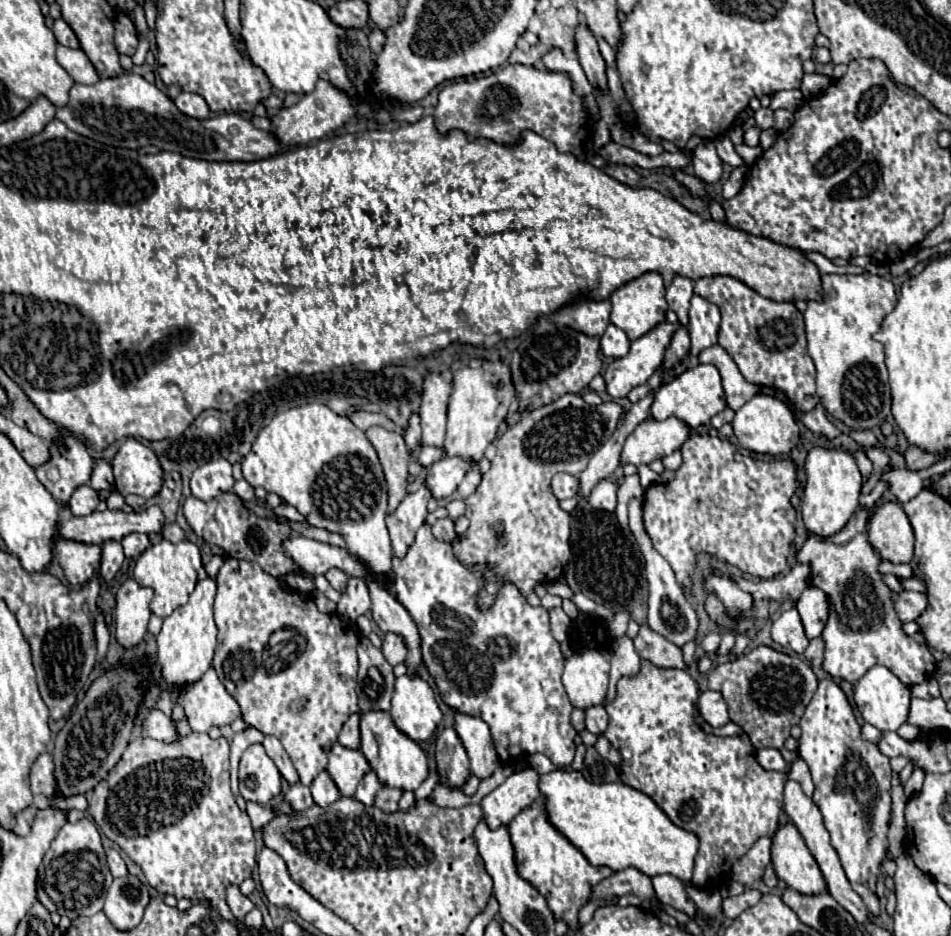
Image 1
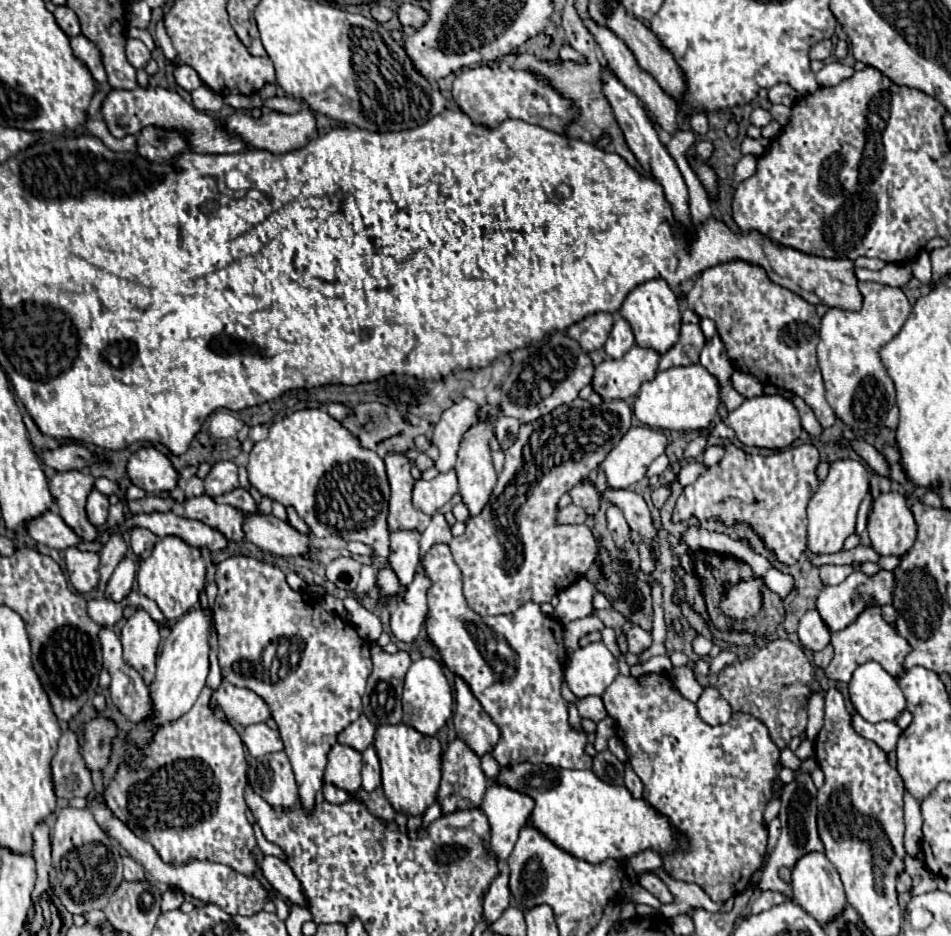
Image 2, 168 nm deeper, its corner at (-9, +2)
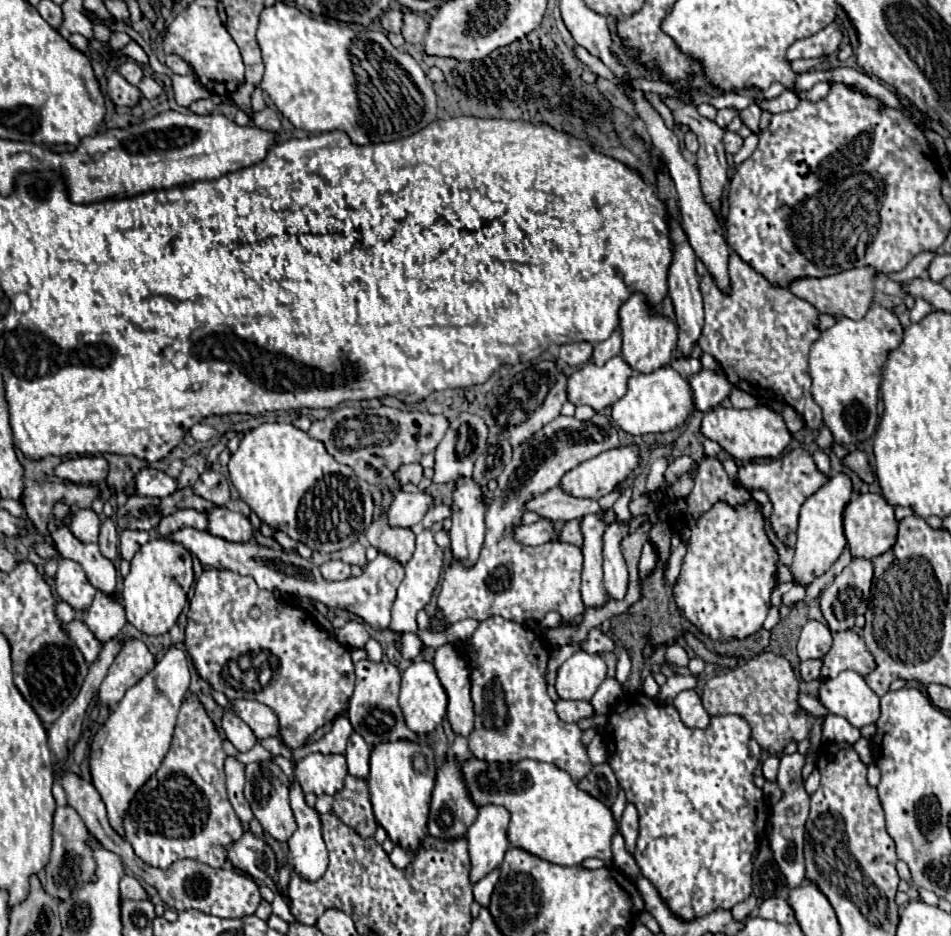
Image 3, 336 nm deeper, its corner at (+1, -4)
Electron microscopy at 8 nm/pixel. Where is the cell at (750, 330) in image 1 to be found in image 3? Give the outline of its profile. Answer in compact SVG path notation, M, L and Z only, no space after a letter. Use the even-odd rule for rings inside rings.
M731 252L729 256L729 276L731 276L731 294L727 296L721 294L721 290L717 288L717 284L713 282L709 274L701 278L701 294L703 294L703 304L705 304L705 326L699 338L701 350L711 354L721 364L727 380L733 386L757 398L765 396L767 400L785 402L793 406L803 416L807 428L817 430L823 424L823 418L821 418L821 408L815 404L809 392L811 388L809 348L821 336L821 330L817 328L819 312L809 302L797 298L789 290L771 286L759 272L755 272L735 252Z

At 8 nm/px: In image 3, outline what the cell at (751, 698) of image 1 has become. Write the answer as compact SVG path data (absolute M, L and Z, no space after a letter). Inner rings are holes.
M763 652L737 670L713 676L705 684L701 698L709 716L737 714L745 718L759 746L771 754L781 754L791 740L795 742L805 740L815 722L815 716L805 712L797 704L797 694L799 694L799 682L793 674L789 660L785 660L783 656L775 656L773 652Z

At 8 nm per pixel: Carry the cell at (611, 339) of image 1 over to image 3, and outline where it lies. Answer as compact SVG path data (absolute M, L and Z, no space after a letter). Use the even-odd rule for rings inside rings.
M615 330L607 340L593 344L593 362L597 366L605 364L607 360L619 354L621 354L621 332L619 330Z

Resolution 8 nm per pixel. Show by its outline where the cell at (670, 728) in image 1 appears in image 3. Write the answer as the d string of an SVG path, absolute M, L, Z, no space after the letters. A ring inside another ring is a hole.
M639 694L635 698L627 698L623 700L615 712L609 716L607 724L605 724L605 736L603 736L607 754L609 754L609 766L613 768L619 786L625 790L627 802L633 804L639 812L639 840L637 840L637 848L635 848L635 862L641 868L641 874L657 888L659 896L663 898L663 902L667 904L667 908L681 920L695 920L701 916L707 916L713 910L731 910L735 904L743 902L745 898L751 896L751 872L753 872L753 856L755 850L759 846L759 840L765 832L765 824L767 824L767 802L763 796L763 790L757 788L753 784L753 770L759 766L761 762L761 746L755 742L755 738L751 736L751 728L749 724L741 718L741 716L713 716L711 724L705 728L705 732L701 730L691 730L687 728L681 718L679 712L673 706L665 706L665 704L657 704L653 698Z

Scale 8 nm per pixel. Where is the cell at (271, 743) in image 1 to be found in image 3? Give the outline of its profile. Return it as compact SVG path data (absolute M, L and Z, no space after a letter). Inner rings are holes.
M229 710L223 712L221 728L223 728L225 736L229 736L229 740L233 742L233 746L239 752L249 752L257 742L257 738L251 732L251 728L239 716L233 716L233 712L229 712Z

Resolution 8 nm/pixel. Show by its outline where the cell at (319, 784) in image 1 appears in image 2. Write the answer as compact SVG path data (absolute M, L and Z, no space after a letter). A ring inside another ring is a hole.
M323 784L323 796L325 796L325 800L327 802L331 802L331 804L341 804L341 802L347 802L351 796L345 792L345 790L341 790L341 788L337 788L337 786L333 786L333 784Z

